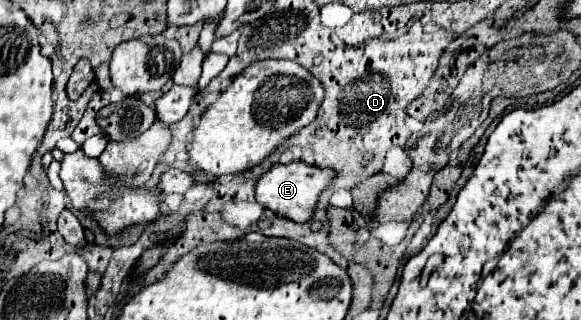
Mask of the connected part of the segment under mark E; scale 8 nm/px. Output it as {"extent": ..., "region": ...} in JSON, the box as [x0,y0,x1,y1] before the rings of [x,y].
{"extent":[256,161,336,223],"region":[[[294,161],[288,165],[282,165],[282,163],[272,165],[256,181],[256,201],[280,217],[286,217],[286,219],[296,221],[296,223],[308,223],[314,217],[320,193],[328,187],[328,183],[334,177],[336,177],[334,169],[312,167],[312,165],[306,165],[302,161]]]}

